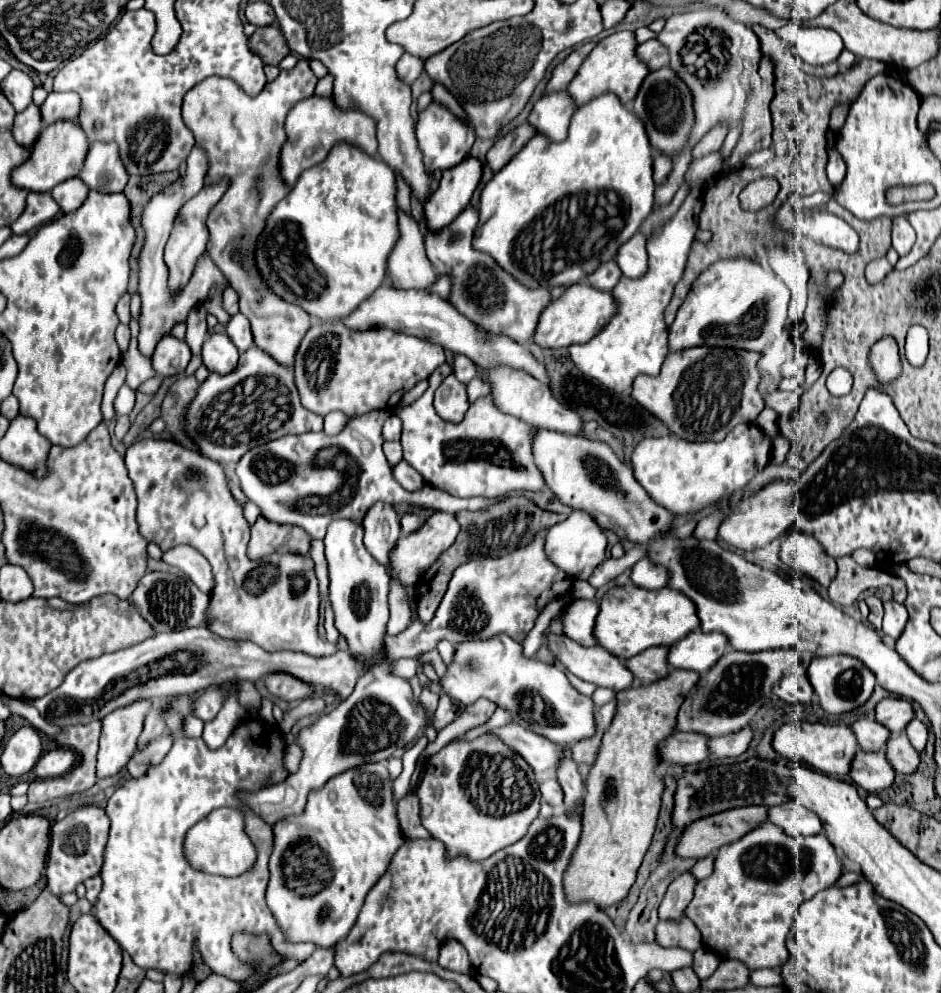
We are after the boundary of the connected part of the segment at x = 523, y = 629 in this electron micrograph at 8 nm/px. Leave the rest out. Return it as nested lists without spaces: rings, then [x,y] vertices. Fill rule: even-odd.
[[[537,534],[525,548],[517,548],[507,556],[479,558],[461,564],[431,622],[421,624],[421,620],[415,620],[399,636],[385,636],[389,658],[417,658],[419,654],[433,650],[443,638],[451,644],[459,644],[463,640],[485,640],[495,634],[509,634],[517,642],[523,642],[541,610],[553,598],[571,590],[571,576],[547,560],[543,546],[545,536]]]

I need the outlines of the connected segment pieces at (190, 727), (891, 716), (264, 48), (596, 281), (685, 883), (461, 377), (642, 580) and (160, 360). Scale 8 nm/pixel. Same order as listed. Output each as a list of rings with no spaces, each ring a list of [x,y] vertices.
[[[189,716],[189,718],[185,718],[185,728],[183,728],[183,734],[185,736],[201,736],[201,732],[203,732],[203,722],[199,720],[199,718],[195,718],[195,716]]]
[[[885,698],[875,706],[875,720],[891,734],[899,734],[913,720],[913,708],[905,698]]]
[[[275,24],[257,28],[249,36],[249,48],[253,48],[257,56],[261,56],[263,64],[273,64],[273,66],[277,66],[289,54],[289,48]]]
[[[611,260],[611,262],[605,262],[597,268],[597,272],[589,274],[587,280],[593,288],[597,290],[603,290],[603,292],[611,292],[615,288],[615,284],[619,282],[621,278],[621,270],[617,268],[617,264]]]
[[[685,872],[677,876],[669,888],[667,894],[659,906],[659,918],[661,920],[671,920],[671,918],[683,918],[685,914],[685,904],[691,902],[693,898],[693,888],[697,884],[697,878],[691,872]]]
[[[455,354],[455,360],[453,360],[453,374],[459,382],[467,384],[473,376],[475,376],[475,364],[467,358],[467,356],[461,356],[461,354]]]
[[[641,558],[639,562],[633,564],[631,574],[629,574],[631,582],[639,588],[645,590],[655,590],[655,588],[665,588],[667,580],[669,580],[669,572],[663,566],[653,564],[647,558]]]
[[[165,336],[157,344],[157,348],[151,356],[153,370],[159,376],[179,376],[179,374],[183,374],[189,360],[191,360],[189,346],[183,340],[177,340],[173,336]]]

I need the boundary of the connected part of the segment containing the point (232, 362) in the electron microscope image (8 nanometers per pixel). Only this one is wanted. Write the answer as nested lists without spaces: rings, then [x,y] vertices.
[[[213,332],[203,342],[203,364],[207,366],[209,372],[229,374],[237,368],[237,362],[239,362],[239,352],[227,334]]]

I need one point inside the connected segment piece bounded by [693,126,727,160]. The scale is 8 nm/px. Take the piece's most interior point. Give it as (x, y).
(713, 140)

